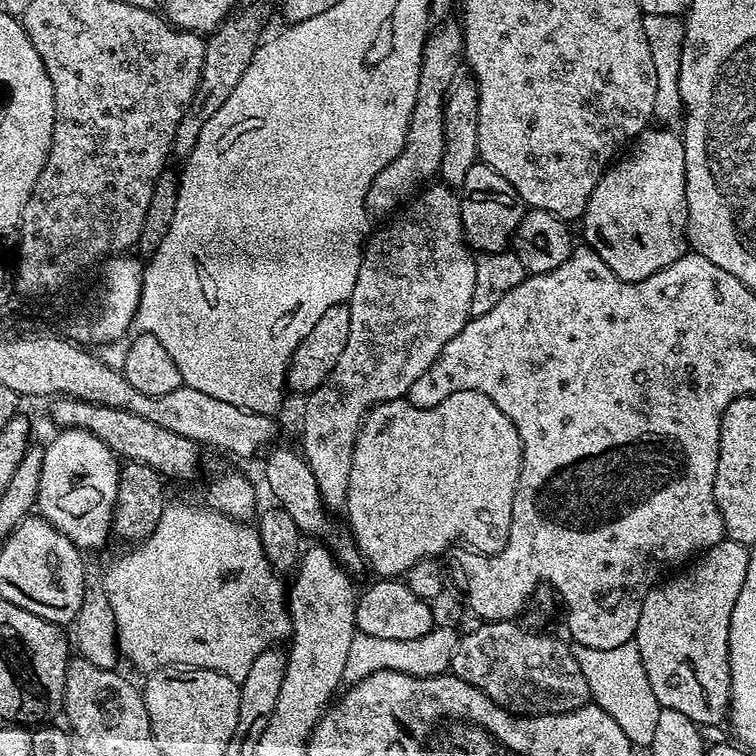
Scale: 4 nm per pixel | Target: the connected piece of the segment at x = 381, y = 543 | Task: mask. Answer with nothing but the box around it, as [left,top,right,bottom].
[346,390,522,578]

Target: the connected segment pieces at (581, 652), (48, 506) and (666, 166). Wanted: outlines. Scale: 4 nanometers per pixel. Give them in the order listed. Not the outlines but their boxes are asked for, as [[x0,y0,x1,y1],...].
[[575,642,661,749],[36,428,121,548],[582,126,688,282]]

